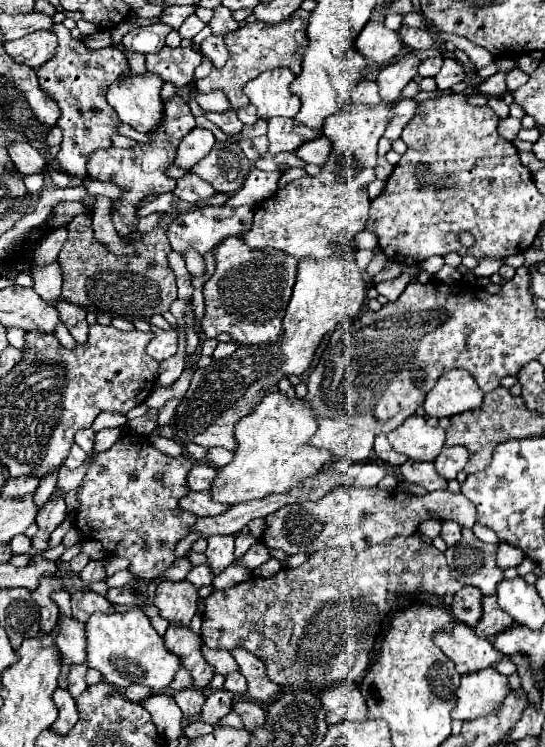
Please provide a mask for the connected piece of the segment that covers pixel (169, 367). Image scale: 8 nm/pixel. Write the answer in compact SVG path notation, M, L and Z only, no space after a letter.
M180 330L180 336L178 336L180 348L178 348L178 352L174 354L174 358L168 358L166 362L160 362L160 366L158 366L158 386L168 388L180 378L180 374L184 370L184 364L186 364L184 340L186 340L186 334L184 334L184 330Z

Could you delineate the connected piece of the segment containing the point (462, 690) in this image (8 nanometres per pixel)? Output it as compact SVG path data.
M478 670L474 674L464 674L456 692L456 706L450 712L454 720L474 720L498 710L508 694L510 686L506 676L490 670Z

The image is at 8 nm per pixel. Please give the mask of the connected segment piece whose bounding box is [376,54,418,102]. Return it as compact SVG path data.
M404 54L404 58L378 72L376 82L380 86L380 98L384 102L398 102L402 88L414 78L418 70L418 58L412 54Z

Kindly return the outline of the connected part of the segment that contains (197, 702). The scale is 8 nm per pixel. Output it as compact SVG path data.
M188 688L188 690L180 690L174 694L174 700L178 702L182 714L184 714L184 722L190 722L194 720L200 712L202 712L202 704L206 700L204 692L202 690L194 690L194 688Z

